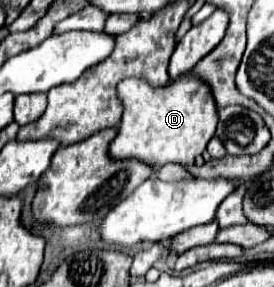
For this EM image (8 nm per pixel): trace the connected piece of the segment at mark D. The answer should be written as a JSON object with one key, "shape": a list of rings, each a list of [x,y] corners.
{"shape":[[[179,77],[165,87],[151,87],[143,79],[123,79],[117,85],[117,97],[123,103],[123,117],[117,137],[109,145],[109,155],[115,161],[137,159],[153,171],[167,163],[191,167],[215,135],[217,107],[209,87],[197,77]]]}

